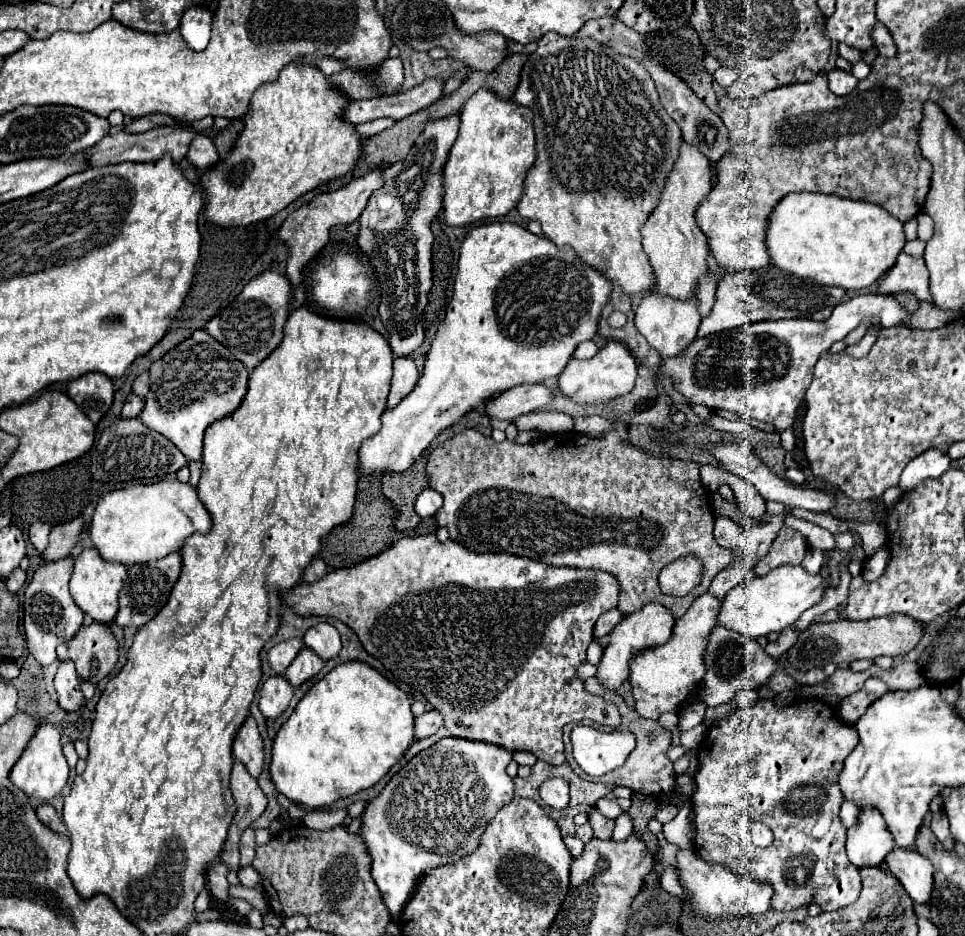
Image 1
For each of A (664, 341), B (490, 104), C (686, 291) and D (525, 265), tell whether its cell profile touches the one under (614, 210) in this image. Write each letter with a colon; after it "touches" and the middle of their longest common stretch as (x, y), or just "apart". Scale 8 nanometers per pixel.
A: touches (650, 289)
B: touches (534, 145)
C: touches (651, 212)
D: touches (579, 257)

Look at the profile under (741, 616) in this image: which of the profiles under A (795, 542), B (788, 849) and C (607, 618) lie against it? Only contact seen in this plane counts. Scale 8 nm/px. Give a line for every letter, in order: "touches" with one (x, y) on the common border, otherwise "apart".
A: touches (780, 565)
B: apart
C: apart

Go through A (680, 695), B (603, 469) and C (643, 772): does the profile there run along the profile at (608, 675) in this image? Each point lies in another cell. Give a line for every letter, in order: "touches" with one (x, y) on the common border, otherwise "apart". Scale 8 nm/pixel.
A: touches (649, 648)
B: touches (656, 602)
C: touches (603, 684)

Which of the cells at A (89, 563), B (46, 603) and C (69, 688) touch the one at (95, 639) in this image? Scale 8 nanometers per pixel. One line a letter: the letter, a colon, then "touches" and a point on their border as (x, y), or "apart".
A: touches (99, 622)
B: touches (66, 641)
C: touches (74, 666)

